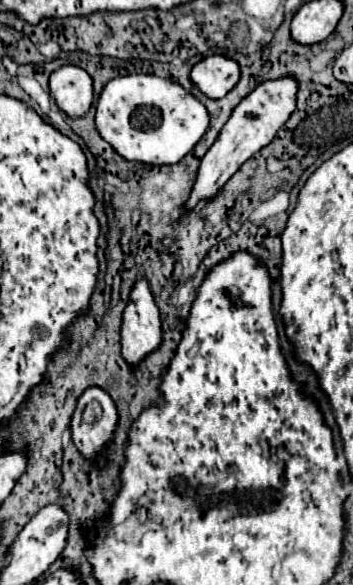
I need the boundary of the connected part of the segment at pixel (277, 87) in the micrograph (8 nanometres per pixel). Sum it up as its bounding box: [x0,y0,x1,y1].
[189,76,299,210]

